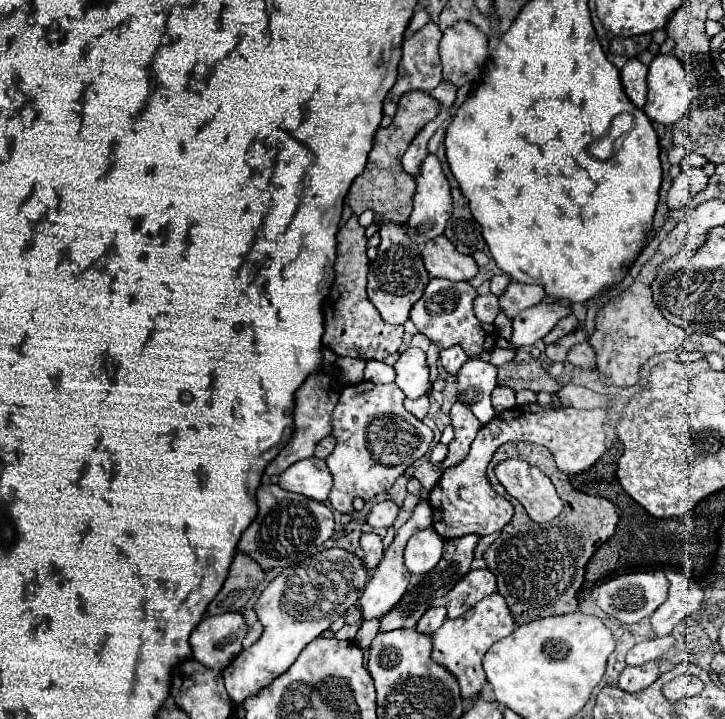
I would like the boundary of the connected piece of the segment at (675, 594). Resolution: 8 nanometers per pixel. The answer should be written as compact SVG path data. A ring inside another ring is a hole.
M669 570L665 574L671 584L669 596L651 616L651 626L655 630L655 636L659 636L659 638L671 634L671 630L685 616L695 614L701 606L701 600L703 600L701 588L693 580L689 580L685 574L673 572L673 570Z

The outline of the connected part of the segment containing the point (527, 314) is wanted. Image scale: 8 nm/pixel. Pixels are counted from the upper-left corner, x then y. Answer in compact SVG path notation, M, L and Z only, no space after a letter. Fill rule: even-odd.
M537 304L533 308L527 308L525 312L513 318L513 334L507 340L509 348L519 350L523 346L535 344L567 314L569 308L559 304Z

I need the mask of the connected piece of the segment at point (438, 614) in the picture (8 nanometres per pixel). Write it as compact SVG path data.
M429 608L423 616L421 616L421 620L417 622L417 630L421 632L421 634L435 634L437 630L439 630L439 626L445 622L445 618L447 618L447 610L445 608Z

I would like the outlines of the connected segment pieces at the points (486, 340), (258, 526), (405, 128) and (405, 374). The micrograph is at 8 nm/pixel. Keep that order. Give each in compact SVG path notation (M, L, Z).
M431 278L423 296L411 310L411 320L419 328L419 332L423 332L429 340L437 342L441 350L453 344L463 346L469 356L479 354L483 350L491 350L497 344L499 332L495 326L489 328L489 324L483 324L475 318L473 300L477 296L479 296L477 290L469 282L451 282L443 278Z
M263 484L257 490L257 504L259 512L251 522L251 526L243 532L239 550L249 554L267 570L299 564L307 556L315 554L317 548L323 542L327 542L335 532L335 520L331 508L303 494L287 492L279 484Z
M413 90L413 92L403 94L391 126L377 130L373 150L369 152L365 170L355 178L355 182L347 194L347 202L355 214L373 210L377 224L381 224L381 218L391 220L401 226L407 224L407 218L411 216L411 198L415 196L415 178L403 170L401 158L403 158L407 146L413 142L415 134L419 134L419 130L427 122L431 122L431 118L435 118L435 114L439 114L439 102L435 102L435 98L431 98L429 92L423 94L423 90Z
M407 348L399 362L395 364L397 370L397 386L405 392L407 398L421 398L431 392L431 378L429 378L429 364L427 354L421 348Z

